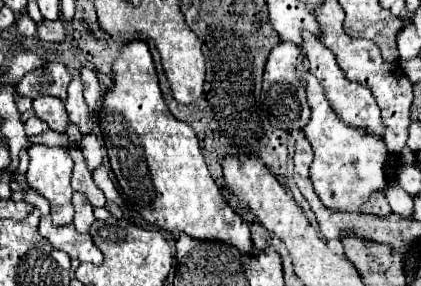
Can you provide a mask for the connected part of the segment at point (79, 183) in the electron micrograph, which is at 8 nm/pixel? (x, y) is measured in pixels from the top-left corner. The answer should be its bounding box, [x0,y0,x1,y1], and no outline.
[70,149,106,207]

